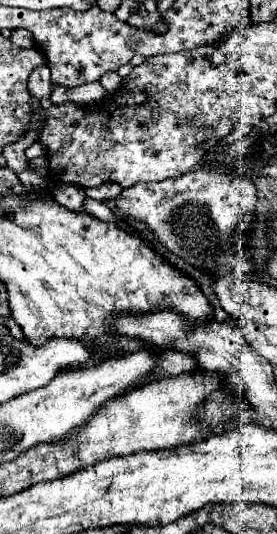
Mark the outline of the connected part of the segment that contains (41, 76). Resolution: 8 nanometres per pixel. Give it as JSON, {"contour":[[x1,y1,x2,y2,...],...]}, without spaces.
{"contour":[[38,65,28,79,28,89,30,95,36,99,50,99,54,83,50,81,50,69,46,65]]}

